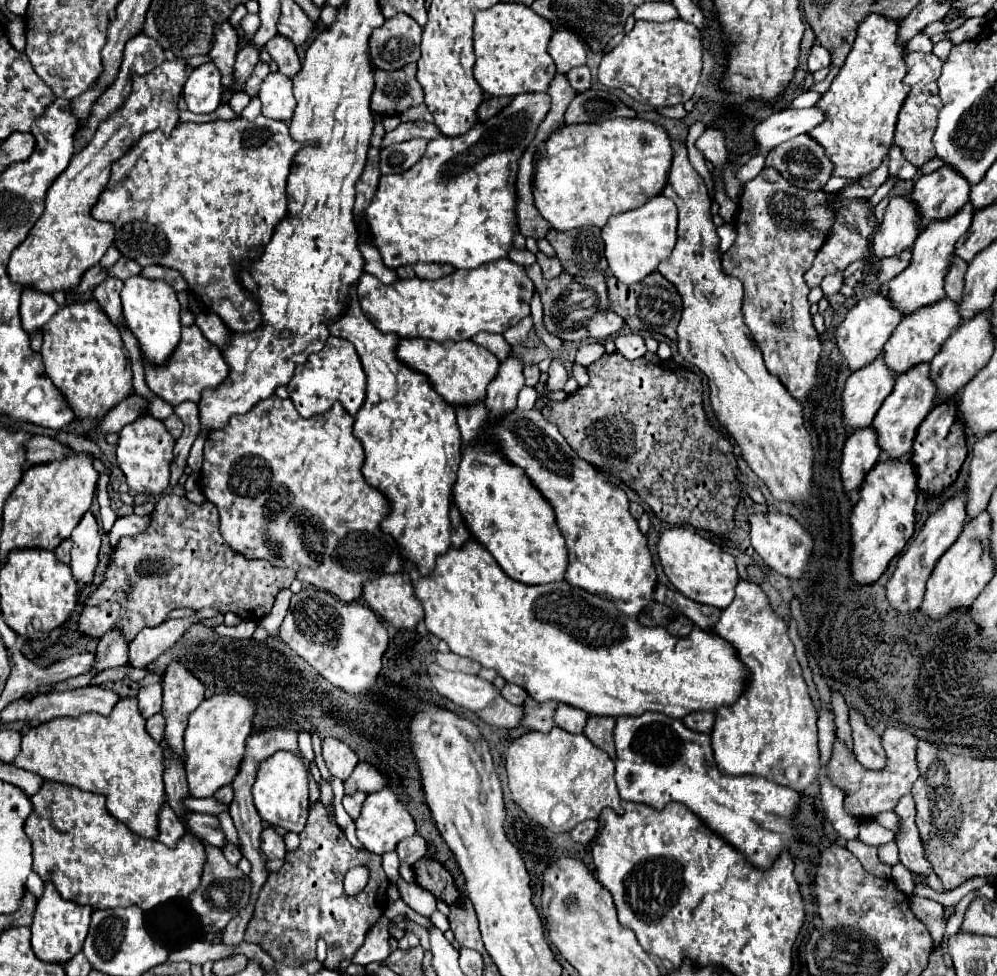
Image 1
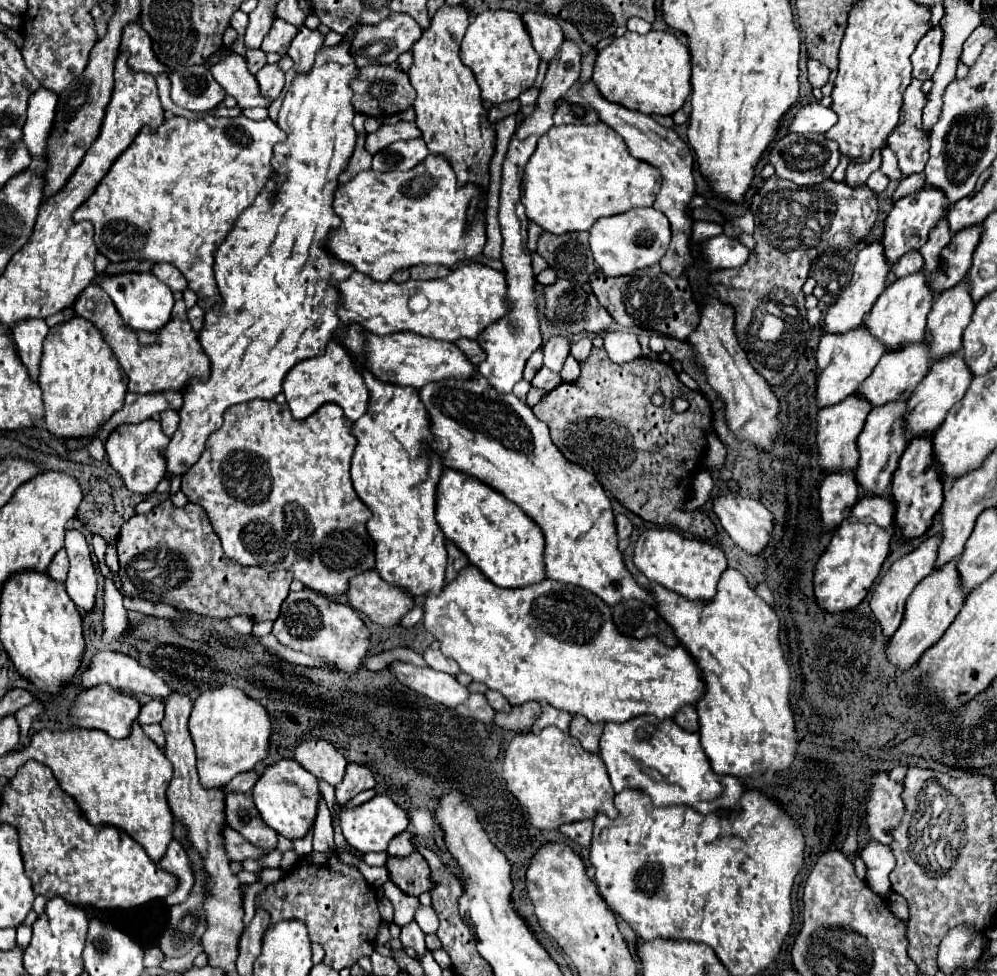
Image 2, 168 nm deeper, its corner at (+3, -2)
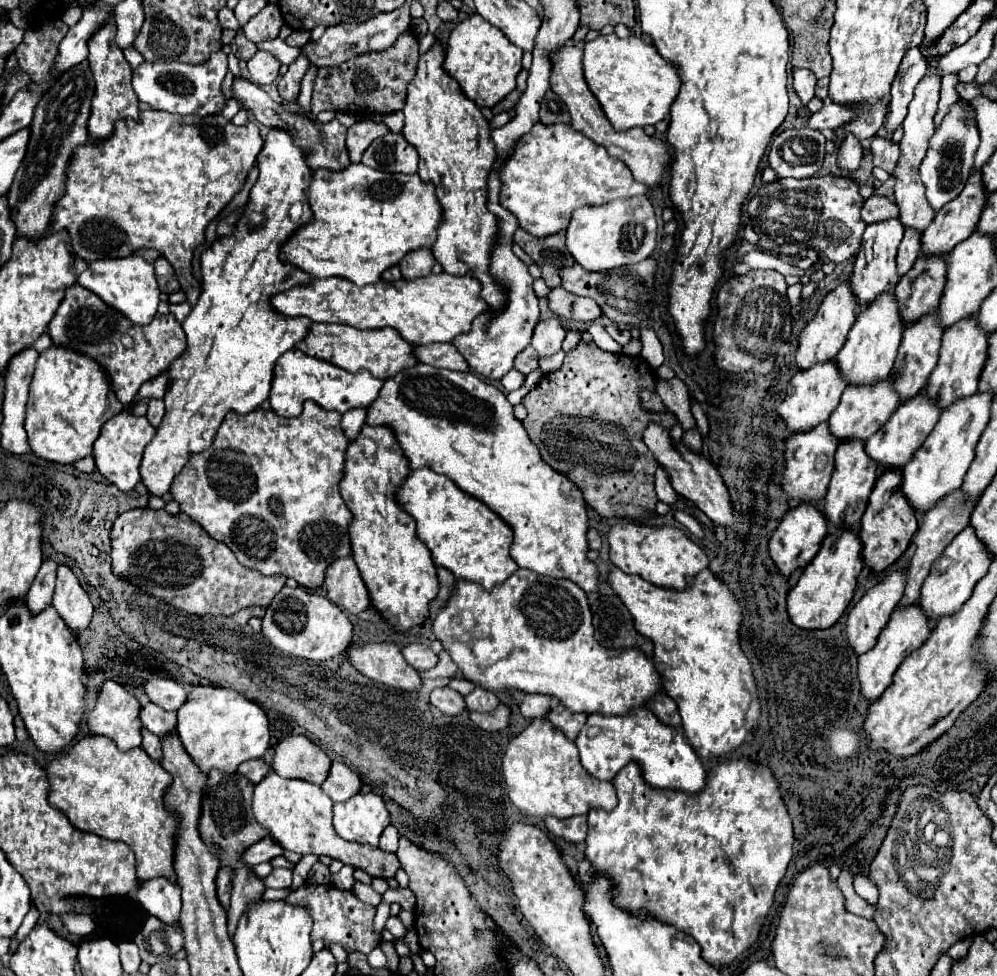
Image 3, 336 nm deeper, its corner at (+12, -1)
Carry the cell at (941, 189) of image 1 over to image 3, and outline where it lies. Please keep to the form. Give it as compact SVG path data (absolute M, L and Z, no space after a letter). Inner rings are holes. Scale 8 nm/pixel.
M899 218L879 222L879 224L869 224L865 228L863 244L855 256L853 274L849 278L849 286L859 308L867 308L871 302L875 302L879 294L893 292L893 288L897 286L899 276L897 276L897 266L895 266L895 254L897 254L897 246L901 238L903 238L903 224L899 222Z

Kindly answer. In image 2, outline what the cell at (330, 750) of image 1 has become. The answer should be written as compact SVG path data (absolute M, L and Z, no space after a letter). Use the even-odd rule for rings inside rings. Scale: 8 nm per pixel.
M308 739L304 741L296 753L294 759L302 763L304 769L308 769L318 779L324 779L330 785L338 785L340 779L346 773L346 757L328 741L324 739Z

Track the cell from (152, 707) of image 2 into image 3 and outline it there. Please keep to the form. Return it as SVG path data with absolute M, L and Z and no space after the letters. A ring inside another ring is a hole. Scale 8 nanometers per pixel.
M149 702L141 710L141 722L155 736L165 738L165 736L169 736L177 728L177 714L175 712L163 712L159 706L153 706Z

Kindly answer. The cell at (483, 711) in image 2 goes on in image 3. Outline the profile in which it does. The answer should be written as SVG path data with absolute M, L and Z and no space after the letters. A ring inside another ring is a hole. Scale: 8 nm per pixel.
M443 686L443 688L435 688L429 696L429 702L433 706L437 706L443 714L449 714L449 716L455 716L455 714L461 714L465 710L465 698L451 690L449 686Z

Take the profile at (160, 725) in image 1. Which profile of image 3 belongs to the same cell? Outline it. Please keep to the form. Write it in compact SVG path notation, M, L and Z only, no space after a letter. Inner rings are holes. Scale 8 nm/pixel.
M143 730L143 748L145 748L145 752L153 758L153 760L161 760L161 756L163 756L163 752L161 752L161 740L155 736L155 734L151 734L149 730Z

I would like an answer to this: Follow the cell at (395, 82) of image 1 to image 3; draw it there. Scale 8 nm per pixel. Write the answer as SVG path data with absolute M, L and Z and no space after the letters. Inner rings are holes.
M413 30L403 32L383 52L365 52L339 66L319 68L313 84L311 114L321 110L349 112L349 114L389 114L405 106L407 86L415 76L419 62L419 42Z

